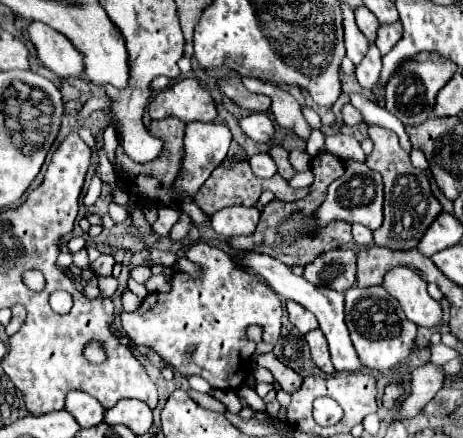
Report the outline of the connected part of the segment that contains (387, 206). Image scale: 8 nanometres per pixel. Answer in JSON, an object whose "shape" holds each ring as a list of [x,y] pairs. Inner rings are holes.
{"shape":[[[368,124],[368,136],[374,140],[374,150],[366,158],[368,168],[376,170],[384,178],[384,224],[374,232],[374,244],[390,250],[412,250],[418,246],[430,224],[442,212],[442,204],[430,190],[428,170],[414,168],[408,152],[400,146],[398,136],[386,128]]]}

